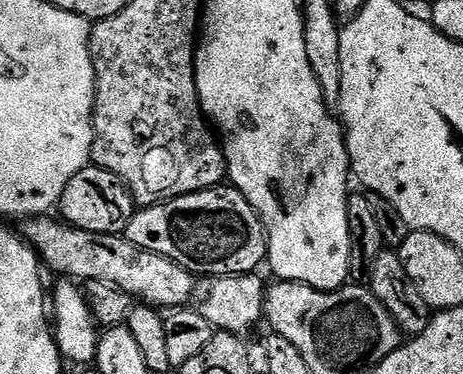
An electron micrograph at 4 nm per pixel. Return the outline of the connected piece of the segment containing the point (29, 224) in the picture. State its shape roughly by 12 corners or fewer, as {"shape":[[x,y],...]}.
{"shape":[[29,218],[47,269],[153,308],[187,307],[197,275],[119,234]]}

